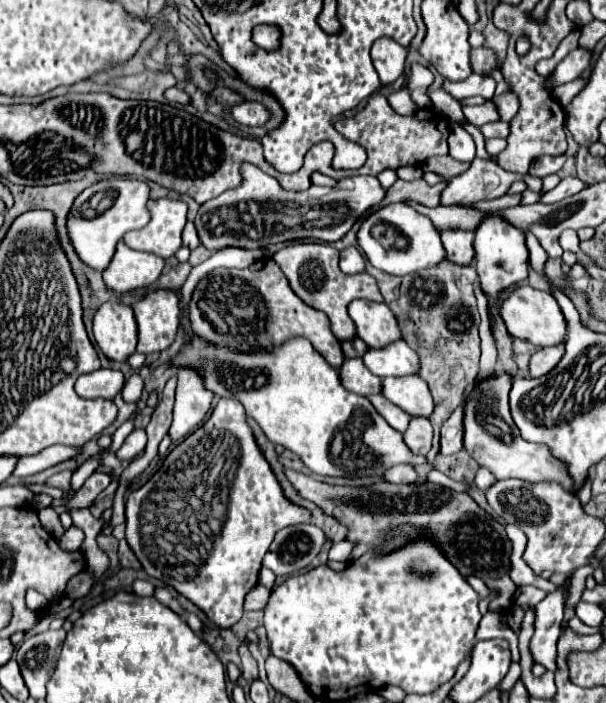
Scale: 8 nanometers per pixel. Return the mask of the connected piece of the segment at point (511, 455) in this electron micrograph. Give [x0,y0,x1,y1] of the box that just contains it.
[463,374,575,492]

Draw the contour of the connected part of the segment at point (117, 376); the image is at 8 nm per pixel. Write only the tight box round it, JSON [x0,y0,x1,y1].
[75,368,123,398]

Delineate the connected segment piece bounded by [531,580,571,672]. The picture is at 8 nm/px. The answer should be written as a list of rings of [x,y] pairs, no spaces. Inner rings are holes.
[[[569,582],[561,584],[555,592],[549,592],[537,606],[535,606],[535,634],[531,638],[531,654],[533,660],[543,664],[547,670],[557,670],[557,638],[561,634],[561,620],[563,620],[563,604],[565,592],[569,590]]]

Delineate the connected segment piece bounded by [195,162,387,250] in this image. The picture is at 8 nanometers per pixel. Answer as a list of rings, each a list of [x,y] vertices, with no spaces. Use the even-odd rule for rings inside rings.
[[[249,162],[241,164],[241,176],[241,186],[201,204],[195,216],[201,244],[209,250],[219,250],[225,246],[257,248],[295,238],[319,238],[325,242],[335,242],[343,238],[369,208],[379,206],[387,194],[375,176],[359,174],[339,180],[333,188],[313,184],[303,192],[283,190],[273,176]],[[281,202],[289,208],[281,210]]]

